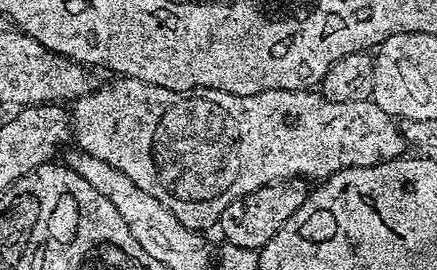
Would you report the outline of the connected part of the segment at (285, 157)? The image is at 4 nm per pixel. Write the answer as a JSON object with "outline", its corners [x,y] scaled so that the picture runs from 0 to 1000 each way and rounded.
{"outline":[[[263,285],[256,296],[254,322],[222,326],[224,319],[220,319],[206,344],[183,356],[181,367],[160,385],[162,481],[169,526],[181,526],[174,530],[178,556],[195,559],[213,581],[259,611],[277,641],[286,641],[286,656],[302,663],[316,693],[332,700],[350,730],[359,730],[359,744],[368,744],[368,759],[378,759],[378,774],[387,774],[387,789],[396,789],[396,804],[405,804],[405,819],[437,856],[465,863],[471,859],[471,841],[490,844],[499,830],[506,789],[526,752],[579,715],[579,700],[629,678],[636,663],[714,656],[712,648],[746,656],[764,648],[767,637],[785,630],[787,619],[851,619],[863,604],[886,604],[895,589],[924,585],[929,559],[922,556],[934,556],[936,544],[915,459],[897,426],[881,419],[881,404],[872,404],[872,389],[863,389],[851,363],[773,381],[748,370],[737,344],[721,330],[689,337],[625,330],[622,337],[600,337],[586,352],[535,352],[533,344],[515,344],[506,330],[478,330],[476,322],[442,322],[435,337],[407,337],[368,315],[350,315],[341,300],[323,300],[320,293]]]}

